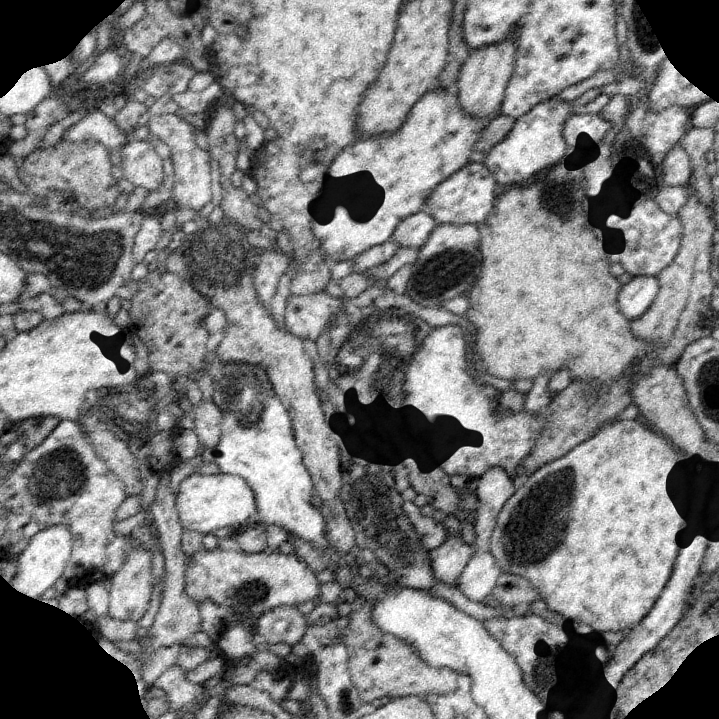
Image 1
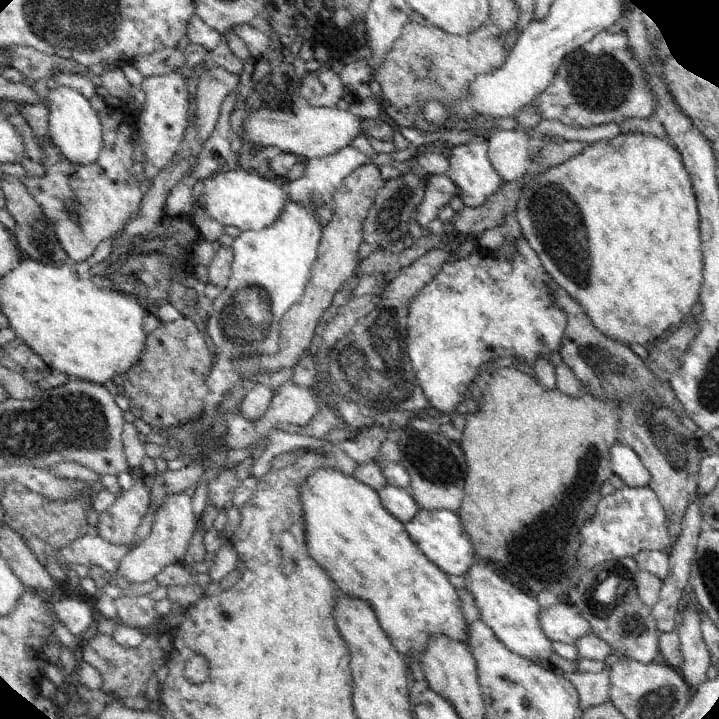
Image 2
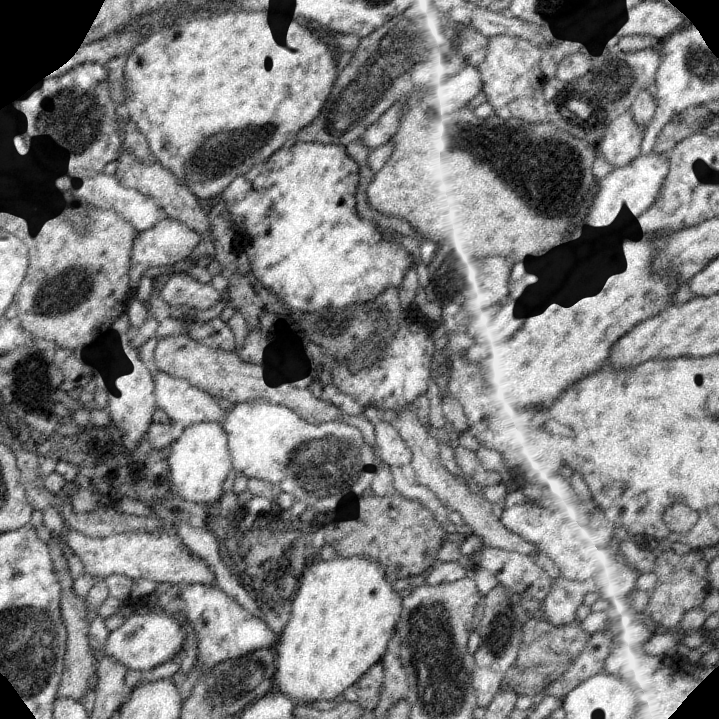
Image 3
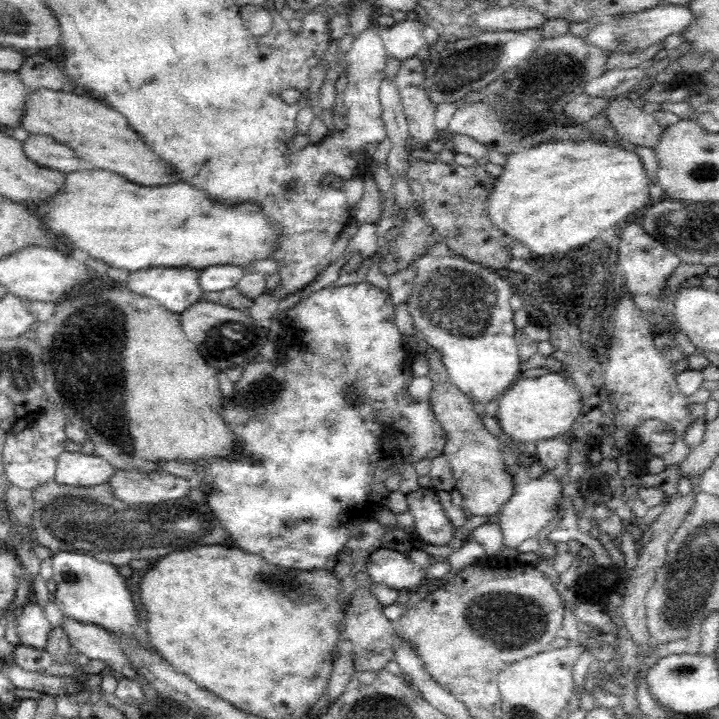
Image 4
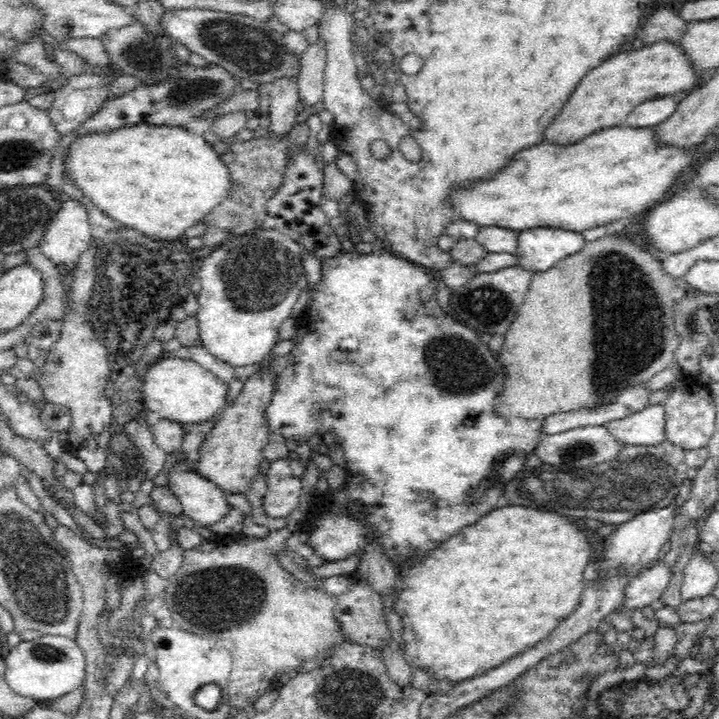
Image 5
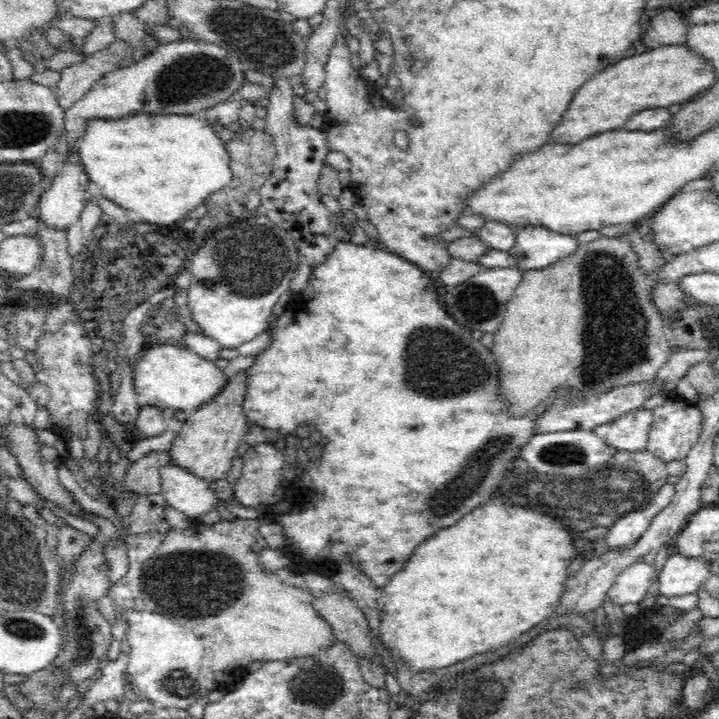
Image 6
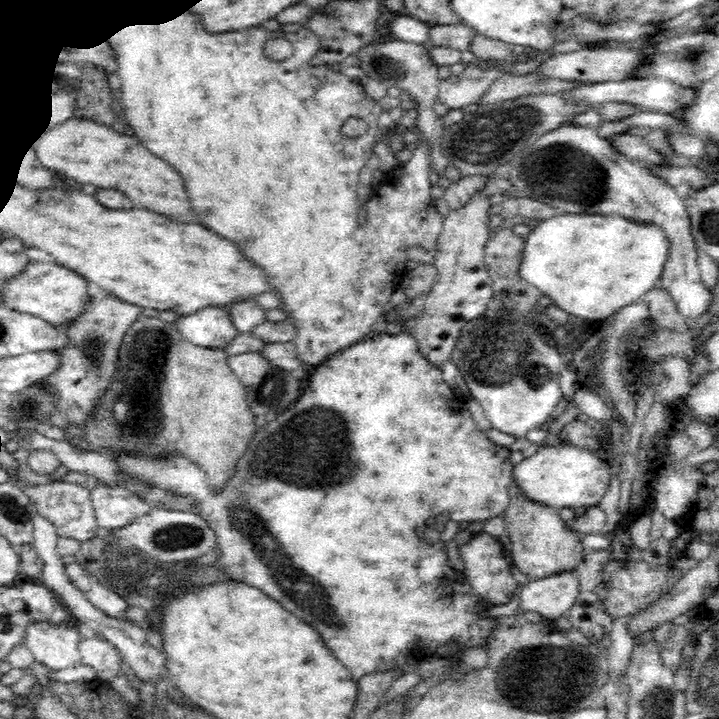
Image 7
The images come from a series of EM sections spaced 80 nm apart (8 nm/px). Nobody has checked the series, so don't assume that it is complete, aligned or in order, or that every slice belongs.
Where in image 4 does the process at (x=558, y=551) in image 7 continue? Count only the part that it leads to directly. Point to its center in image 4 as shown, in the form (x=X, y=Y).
(x=473, y=455)

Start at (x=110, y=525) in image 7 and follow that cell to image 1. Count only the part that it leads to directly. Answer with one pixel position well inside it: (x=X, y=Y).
(x=636, y=298)

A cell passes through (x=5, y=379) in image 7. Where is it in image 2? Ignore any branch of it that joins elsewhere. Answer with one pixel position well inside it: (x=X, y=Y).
(x=563, y=622)

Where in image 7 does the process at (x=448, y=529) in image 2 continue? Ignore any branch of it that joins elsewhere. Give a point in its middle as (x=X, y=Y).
(x=212, y=328)

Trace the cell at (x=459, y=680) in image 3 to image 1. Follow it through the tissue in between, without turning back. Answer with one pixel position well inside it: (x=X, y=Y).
(x=90, y=259)

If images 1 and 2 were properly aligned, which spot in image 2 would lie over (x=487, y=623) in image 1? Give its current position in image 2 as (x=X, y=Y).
(x=520, y=116)

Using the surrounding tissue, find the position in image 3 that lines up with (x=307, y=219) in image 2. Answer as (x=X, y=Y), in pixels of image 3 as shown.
(x=218, y=409)

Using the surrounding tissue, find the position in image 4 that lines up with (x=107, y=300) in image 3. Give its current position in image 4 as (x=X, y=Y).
(x=486, y=579)

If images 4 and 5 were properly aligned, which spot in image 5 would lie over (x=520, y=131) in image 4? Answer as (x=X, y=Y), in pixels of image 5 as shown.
(x=183, y=109)

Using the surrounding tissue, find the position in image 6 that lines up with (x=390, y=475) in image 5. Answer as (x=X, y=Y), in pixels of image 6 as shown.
(x=369, y=469)

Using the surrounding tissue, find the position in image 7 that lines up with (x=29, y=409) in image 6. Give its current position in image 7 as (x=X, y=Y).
(x=718, y=509)

